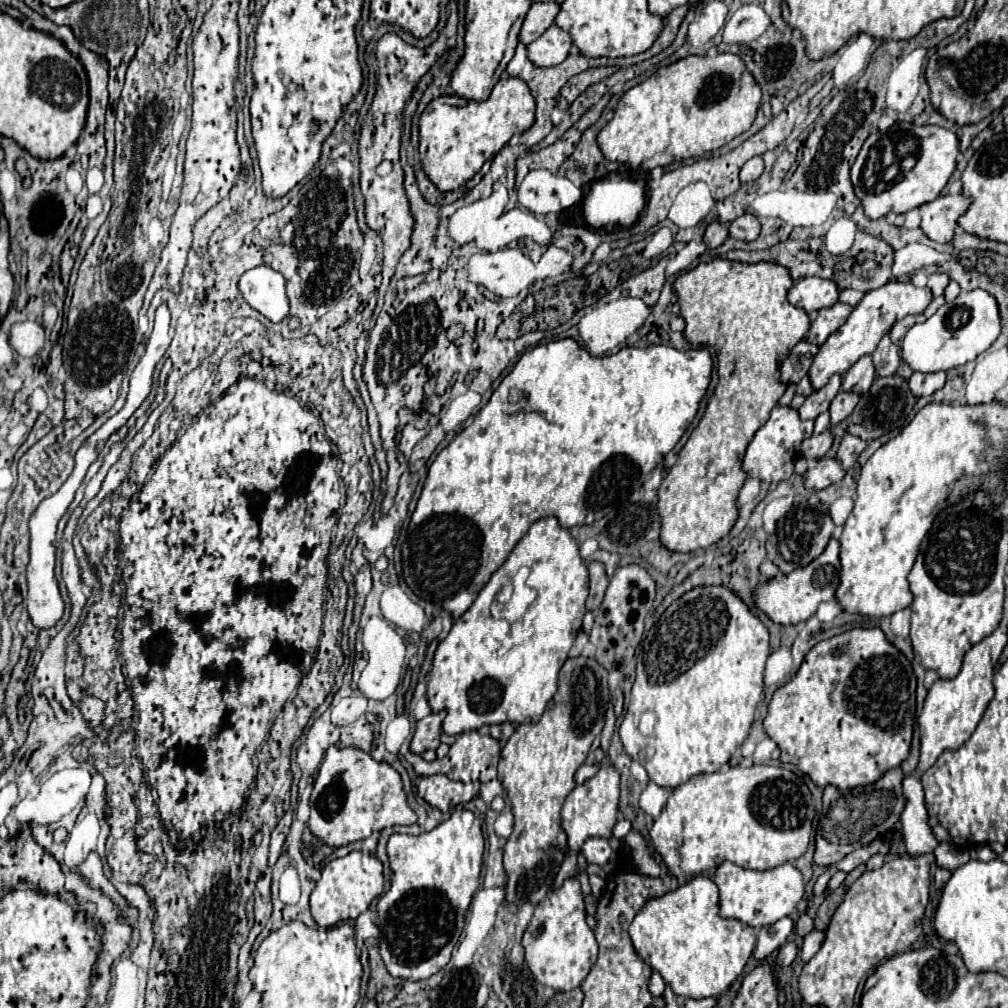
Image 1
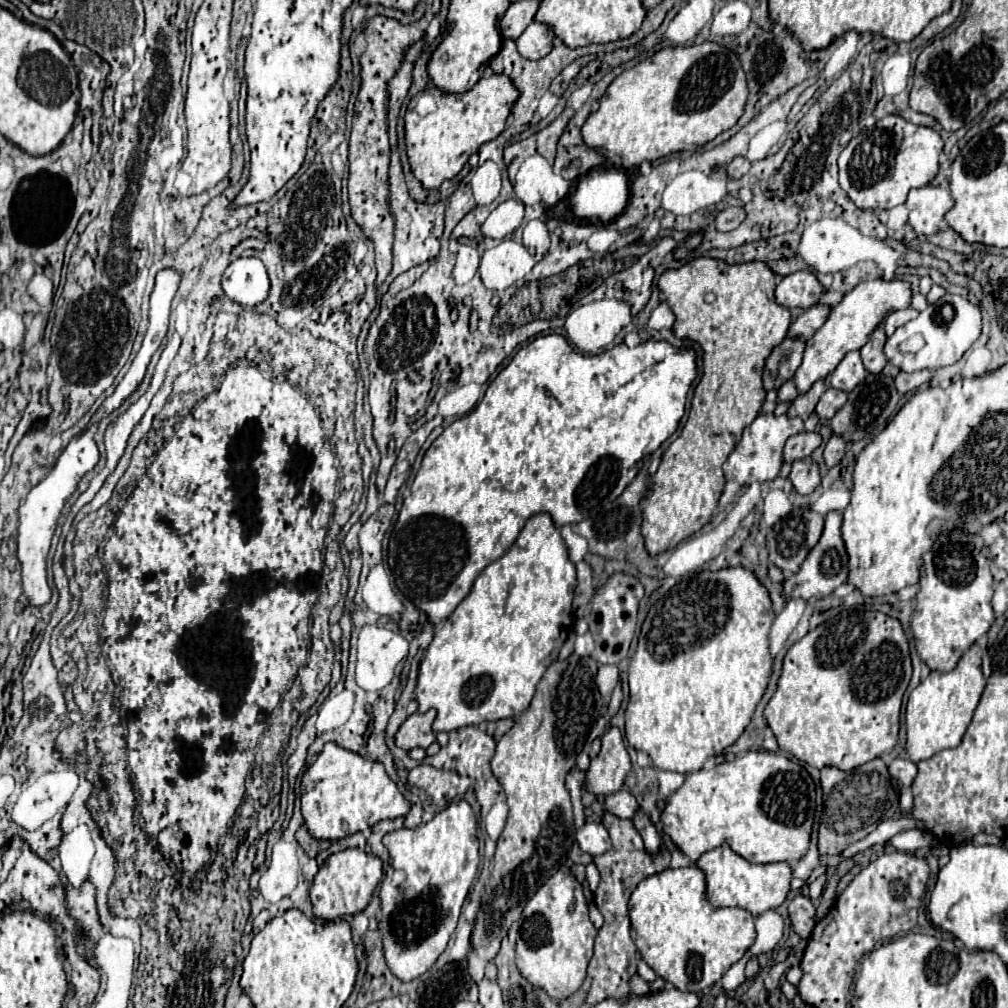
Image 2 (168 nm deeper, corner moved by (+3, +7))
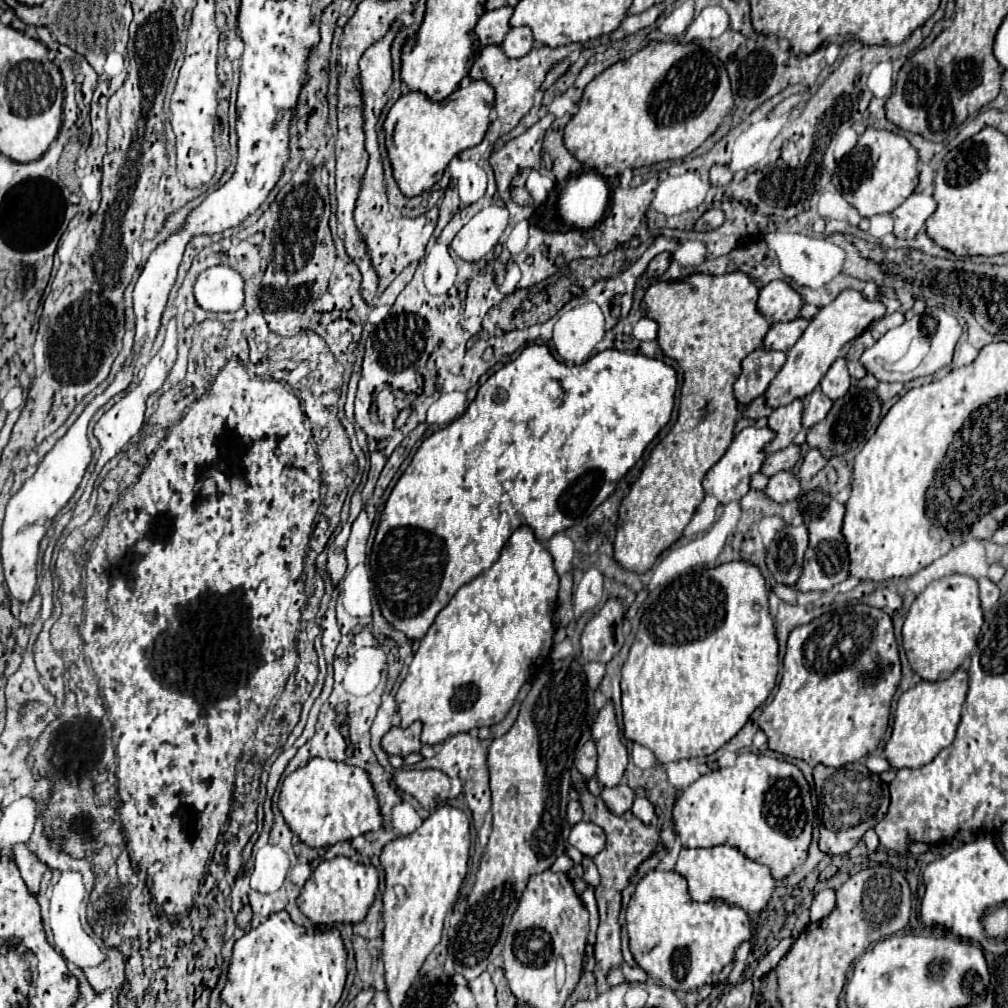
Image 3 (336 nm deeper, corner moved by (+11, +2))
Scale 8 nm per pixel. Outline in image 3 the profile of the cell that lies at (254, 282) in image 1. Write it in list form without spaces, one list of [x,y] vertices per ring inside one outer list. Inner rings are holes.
[[[230,266],[204,270],[194,286],[196,302],[210,312],[236,312],[244,306],[244,278]]]

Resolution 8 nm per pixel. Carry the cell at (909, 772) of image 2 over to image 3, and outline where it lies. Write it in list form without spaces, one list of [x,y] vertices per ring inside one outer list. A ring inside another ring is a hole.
[[[868,756],[868,758],[866,758],[866,766],[868,766],[874,774],[882,774],[882,772],[886,772],[886,770],[892,770],[890,762],[888,762],[886,758],[882,758],[882,756]]]

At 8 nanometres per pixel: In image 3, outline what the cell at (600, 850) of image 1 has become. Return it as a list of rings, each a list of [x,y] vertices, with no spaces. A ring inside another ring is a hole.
[[[578,822],[570,836],[568,836],[568,842],[580,850],[584,856],[590,856],[594,858],[602,848],[604,848],[604,832],[602,828],[598,828],[596,824],[590,824],[590,822]]]

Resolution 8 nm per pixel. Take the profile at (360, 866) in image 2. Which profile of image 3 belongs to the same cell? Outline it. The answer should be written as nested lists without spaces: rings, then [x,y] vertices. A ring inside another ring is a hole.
[[[336,856],[332,860],[324,860],[312,872],[296,902],[300,912],[308,916],[314,924],[356,924],[366,918],[366,912],[374,902],[376,890],[378,872],[374,866],[354,862],[346,856]]]

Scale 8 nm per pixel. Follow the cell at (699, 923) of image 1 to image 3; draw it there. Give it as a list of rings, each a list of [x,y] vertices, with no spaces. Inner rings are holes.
[[[650,870],[646,872],[628,902],[626,910],[626,930],[630,936],[630,952],[638,966],[654,980],[660,980],[670,990],[684,990],[692,992],[702,988],[704,984],[714,984],[726,964],[734,960],[736,948],[750,940],[750,918],[742,908],[728,906],[722,900],[712,902],[694,902],[688,894],[686,878],[678,872],[664,872],[664,870]]]

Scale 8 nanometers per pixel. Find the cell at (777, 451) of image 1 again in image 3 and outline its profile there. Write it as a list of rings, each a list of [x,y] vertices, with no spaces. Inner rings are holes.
[[[744,428],[740,434],[734,436],[732,444],[728,446],[726,454],[708,470],[706,478],[704,478],[704,490],[706,494],[712,494],[720,500],[720,504],[728,504],[730,500],[740,500],[748,490],[750,490],[750,480],[756,472],[760,472],[764,460],[766,460],[766,444],[770,440],[776,438],[776,432],[772,432],[770,428]]]

